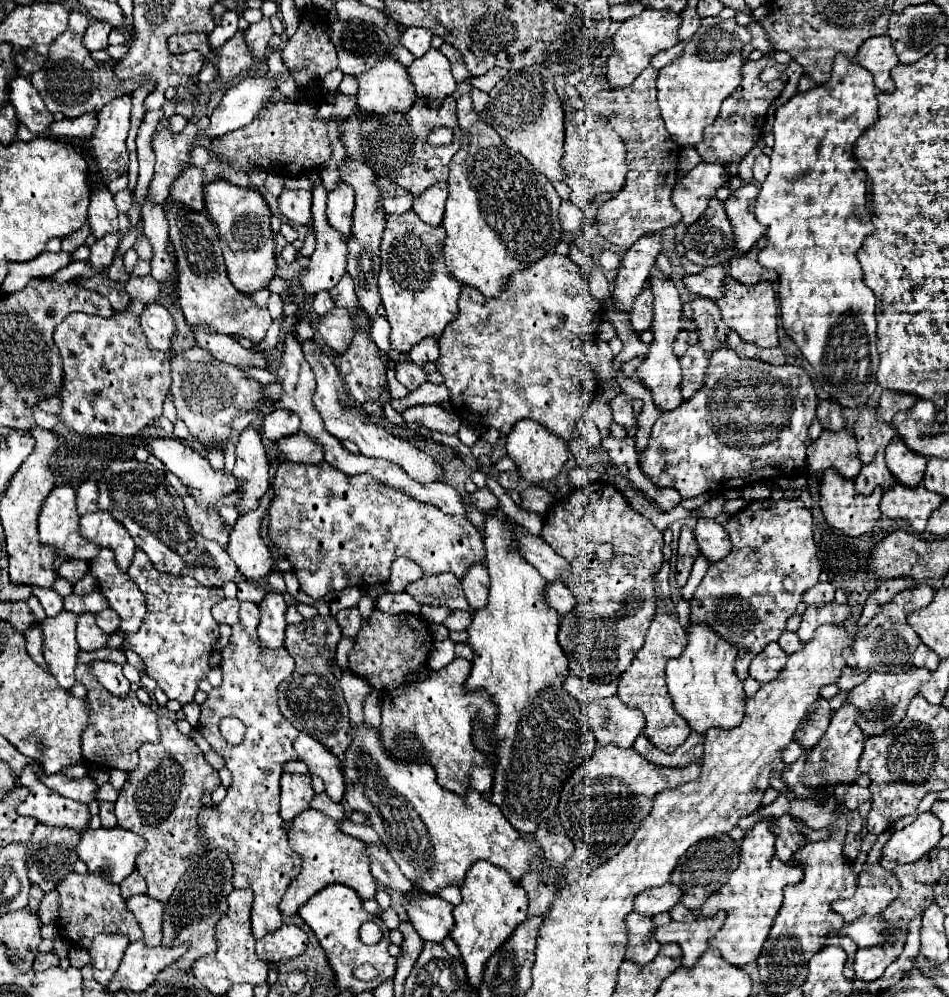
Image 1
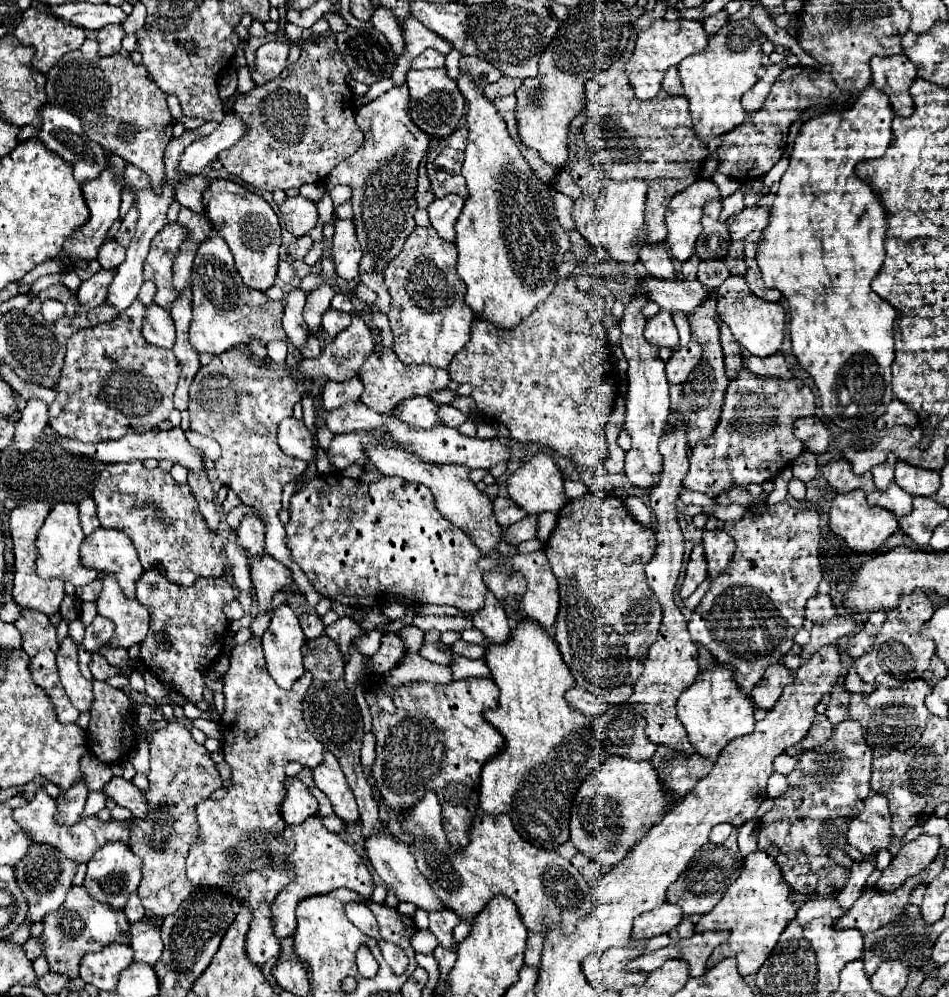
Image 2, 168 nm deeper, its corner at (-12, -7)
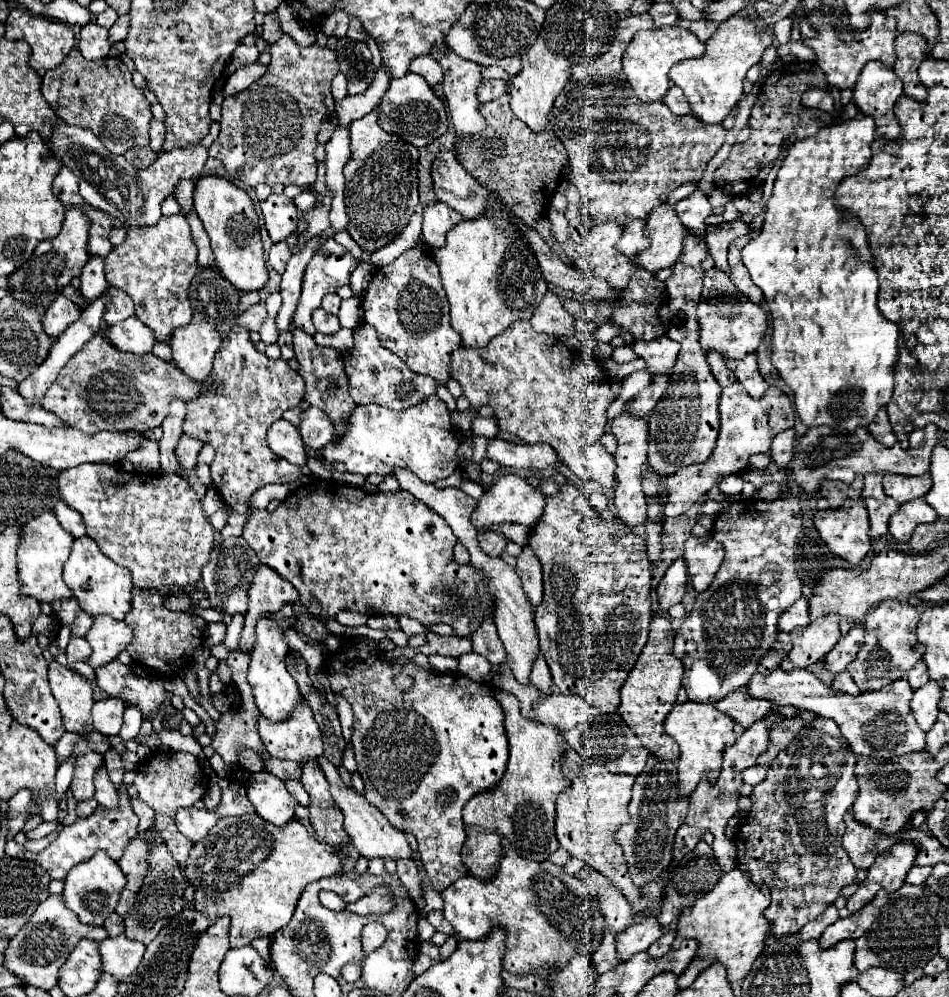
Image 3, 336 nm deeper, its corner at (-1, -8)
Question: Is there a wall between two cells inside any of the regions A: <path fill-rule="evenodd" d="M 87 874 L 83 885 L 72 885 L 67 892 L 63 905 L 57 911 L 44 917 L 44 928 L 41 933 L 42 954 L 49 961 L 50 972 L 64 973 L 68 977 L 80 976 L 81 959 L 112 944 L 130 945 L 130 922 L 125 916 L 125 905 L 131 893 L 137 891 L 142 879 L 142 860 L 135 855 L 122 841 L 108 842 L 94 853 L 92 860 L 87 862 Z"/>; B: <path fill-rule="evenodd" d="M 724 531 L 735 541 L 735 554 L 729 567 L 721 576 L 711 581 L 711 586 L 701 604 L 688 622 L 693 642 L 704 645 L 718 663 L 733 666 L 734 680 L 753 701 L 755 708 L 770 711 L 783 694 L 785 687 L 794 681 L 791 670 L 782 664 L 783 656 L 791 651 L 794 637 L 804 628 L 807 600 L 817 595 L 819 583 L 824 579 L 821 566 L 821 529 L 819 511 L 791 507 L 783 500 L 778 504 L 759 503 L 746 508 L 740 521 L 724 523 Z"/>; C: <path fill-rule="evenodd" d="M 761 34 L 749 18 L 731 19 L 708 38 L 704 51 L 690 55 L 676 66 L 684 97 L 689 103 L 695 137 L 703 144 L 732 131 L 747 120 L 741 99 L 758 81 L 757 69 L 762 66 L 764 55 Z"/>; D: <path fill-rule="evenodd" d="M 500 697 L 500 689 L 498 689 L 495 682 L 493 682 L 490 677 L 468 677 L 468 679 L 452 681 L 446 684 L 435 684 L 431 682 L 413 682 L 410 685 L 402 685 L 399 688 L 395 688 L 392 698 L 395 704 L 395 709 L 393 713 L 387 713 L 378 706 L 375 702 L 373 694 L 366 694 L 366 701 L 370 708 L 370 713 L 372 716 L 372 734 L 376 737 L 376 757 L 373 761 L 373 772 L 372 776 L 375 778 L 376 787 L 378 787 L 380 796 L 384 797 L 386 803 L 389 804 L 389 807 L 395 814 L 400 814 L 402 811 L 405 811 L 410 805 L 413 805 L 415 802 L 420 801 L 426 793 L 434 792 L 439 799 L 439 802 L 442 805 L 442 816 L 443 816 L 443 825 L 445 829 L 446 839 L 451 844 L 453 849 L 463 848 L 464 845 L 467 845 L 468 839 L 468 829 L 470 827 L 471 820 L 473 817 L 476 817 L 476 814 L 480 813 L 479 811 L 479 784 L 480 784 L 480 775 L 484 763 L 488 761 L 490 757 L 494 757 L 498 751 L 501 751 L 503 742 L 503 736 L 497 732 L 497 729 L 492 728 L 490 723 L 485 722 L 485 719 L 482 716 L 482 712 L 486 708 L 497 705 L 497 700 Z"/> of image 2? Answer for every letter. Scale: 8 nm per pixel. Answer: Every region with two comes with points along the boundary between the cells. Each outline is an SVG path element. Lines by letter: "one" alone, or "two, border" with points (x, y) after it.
A: two, border (84, 884), (88, 893), (94, 898), (104, 901), (115, 908), (123, 909)
B: two, border (781, 662), (771, 664), (747, 693)
C: one
D: one

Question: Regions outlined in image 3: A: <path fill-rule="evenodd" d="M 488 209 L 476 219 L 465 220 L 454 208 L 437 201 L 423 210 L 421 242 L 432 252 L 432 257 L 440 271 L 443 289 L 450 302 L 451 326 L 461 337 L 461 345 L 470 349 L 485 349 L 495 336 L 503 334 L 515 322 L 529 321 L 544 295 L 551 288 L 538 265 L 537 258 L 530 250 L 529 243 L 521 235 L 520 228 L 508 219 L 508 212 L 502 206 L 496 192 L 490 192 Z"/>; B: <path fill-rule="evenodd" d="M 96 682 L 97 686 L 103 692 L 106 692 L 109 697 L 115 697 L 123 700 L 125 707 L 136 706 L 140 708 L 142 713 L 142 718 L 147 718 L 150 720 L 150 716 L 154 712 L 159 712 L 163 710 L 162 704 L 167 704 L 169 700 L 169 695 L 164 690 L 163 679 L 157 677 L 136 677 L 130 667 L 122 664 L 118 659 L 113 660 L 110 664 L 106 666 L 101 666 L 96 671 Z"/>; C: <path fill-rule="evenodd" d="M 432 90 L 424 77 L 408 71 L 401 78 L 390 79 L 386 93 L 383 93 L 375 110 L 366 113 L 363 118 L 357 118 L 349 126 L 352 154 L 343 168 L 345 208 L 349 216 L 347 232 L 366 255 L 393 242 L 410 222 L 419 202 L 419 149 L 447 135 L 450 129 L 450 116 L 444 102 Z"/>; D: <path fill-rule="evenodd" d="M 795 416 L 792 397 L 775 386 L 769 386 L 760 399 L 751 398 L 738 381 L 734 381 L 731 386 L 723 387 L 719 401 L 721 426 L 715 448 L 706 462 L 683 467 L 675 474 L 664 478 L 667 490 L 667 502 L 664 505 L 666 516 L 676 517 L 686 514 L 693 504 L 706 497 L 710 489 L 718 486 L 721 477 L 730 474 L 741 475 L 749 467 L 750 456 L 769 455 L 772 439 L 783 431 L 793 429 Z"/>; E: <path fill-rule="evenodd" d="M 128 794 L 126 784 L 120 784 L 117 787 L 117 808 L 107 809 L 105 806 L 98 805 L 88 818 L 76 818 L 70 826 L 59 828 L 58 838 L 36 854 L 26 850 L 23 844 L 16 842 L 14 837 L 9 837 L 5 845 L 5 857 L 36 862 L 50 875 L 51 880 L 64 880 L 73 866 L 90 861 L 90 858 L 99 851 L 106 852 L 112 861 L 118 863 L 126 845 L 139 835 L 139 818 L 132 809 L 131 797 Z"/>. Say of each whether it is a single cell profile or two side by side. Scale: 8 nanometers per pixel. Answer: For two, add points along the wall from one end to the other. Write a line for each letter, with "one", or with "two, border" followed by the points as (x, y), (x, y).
A: two, border (464, 220), (459, 221), (446, 234), (445, 243), (441, 247), (435, 247), (431, 251)
B: one
C: two, border (376, 108), (377, 123), (383, 129), (398, 135), (418, 149)
D: one
E: one

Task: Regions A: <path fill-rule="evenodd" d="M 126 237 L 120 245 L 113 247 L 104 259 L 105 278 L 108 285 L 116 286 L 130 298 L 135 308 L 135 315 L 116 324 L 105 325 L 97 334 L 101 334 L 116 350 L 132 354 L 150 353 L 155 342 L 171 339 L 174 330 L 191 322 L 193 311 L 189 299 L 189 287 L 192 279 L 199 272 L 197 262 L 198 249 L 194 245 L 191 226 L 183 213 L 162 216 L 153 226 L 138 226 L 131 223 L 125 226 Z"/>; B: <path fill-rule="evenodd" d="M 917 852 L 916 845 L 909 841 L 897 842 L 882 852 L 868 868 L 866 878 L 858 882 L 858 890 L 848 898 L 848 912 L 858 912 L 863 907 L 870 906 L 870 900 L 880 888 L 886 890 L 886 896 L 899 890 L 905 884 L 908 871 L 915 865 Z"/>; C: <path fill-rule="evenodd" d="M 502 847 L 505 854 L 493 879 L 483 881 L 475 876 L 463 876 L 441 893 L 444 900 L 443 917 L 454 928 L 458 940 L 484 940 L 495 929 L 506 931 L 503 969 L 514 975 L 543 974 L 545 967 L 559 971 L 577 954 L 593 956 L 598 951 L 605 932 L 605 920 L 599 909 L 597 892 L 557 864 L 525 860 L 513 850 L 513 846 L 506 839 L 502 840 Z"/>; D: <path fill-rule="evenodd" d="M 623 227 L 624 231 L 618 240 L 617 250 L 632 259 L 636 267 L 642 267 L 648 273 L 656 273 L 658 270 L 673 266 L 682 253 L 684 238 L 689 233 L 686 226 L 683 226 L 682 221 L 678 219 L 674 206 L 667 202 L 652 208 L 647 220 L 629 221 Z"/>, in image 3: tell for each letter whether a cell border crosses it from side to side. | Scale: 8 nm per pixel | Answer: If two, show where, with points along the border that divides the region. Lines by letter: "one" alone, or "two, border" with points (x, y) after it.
A: two, border (134, 315), (153, 333), (155, 341)
B: one
C: one
D: two, border (645, 220), (643, 231), (648, 239), (648, 246), (632, 258)

